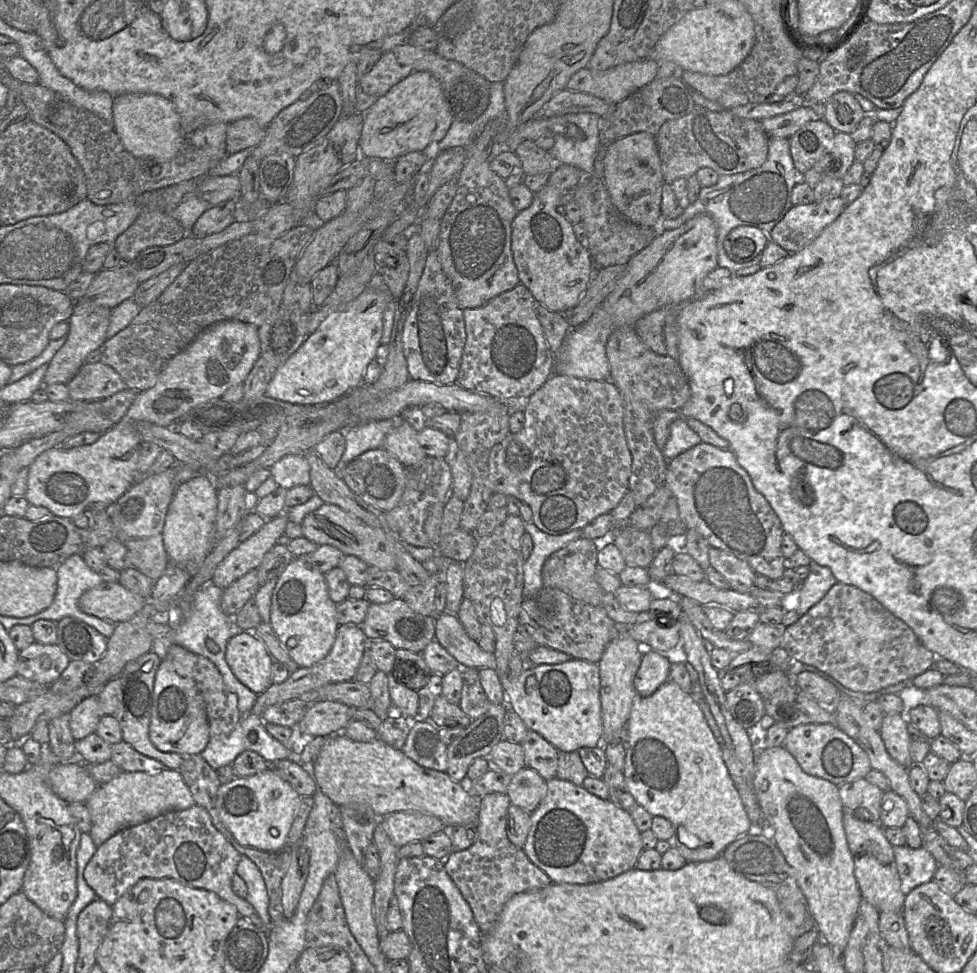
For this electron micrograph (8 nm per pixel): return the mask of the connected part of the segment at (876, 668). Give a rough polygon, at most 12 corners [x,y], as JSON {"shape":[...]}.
{"shape":[[838,582],[780,648],[846,688],[911,681],[935,654]]}

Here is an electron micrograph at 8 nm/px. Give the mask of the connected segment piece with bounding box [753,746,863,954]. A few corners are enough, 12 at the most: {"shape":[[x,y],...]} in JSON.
{"shape":[[757,752],[767,832],[842,954],[863,898],[839,786]]}

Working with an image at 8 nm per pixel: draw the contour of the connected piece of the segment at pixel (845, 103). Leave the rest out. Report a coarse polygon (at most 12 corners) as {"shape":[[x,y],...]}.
{"shape":[[849,92],[825,102],[824,120],[852,133],[865,111]]}

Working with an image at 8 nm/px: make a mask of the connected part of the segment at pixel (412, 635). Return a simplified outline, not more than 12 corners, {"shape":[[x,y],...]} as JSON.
{"shape":[[403,599],[370,603],[360,627],[368,640],[422,653],[436,616]]}

